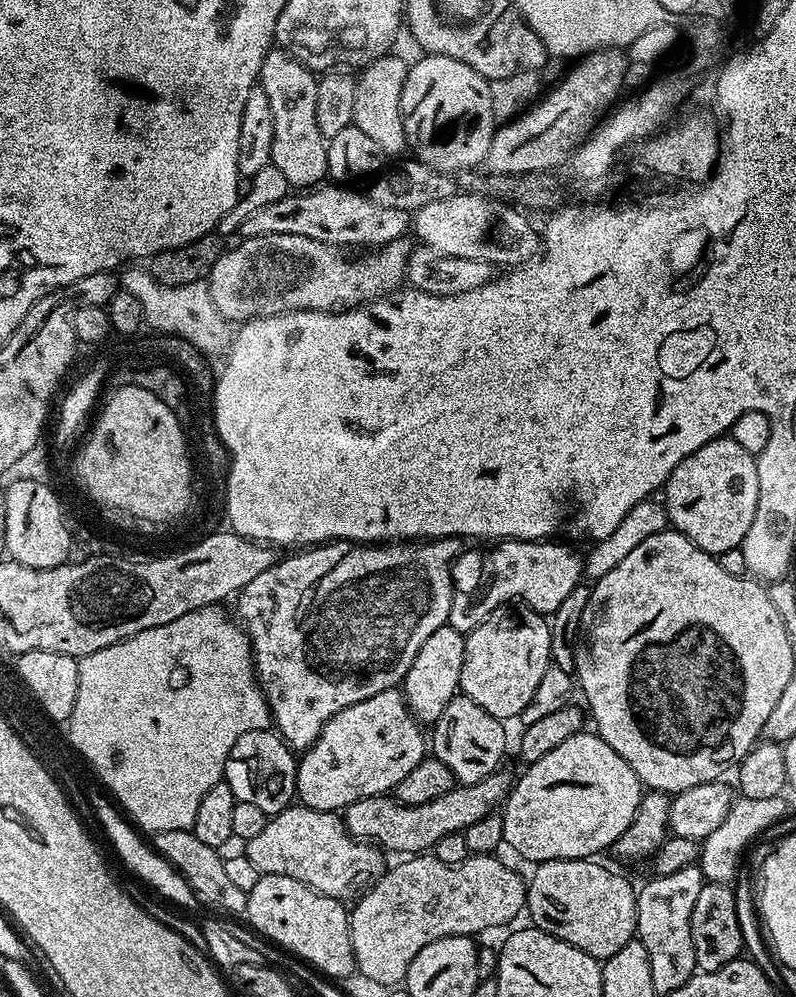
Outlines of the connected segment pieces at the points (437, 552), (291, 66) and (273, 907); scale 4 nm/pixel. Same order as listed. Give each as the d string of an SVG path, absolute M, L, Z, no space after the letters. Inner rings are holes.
M456 538L433 540L431 542L389 542L375 546L348 546L332 542L327 546L312 546L307 550L290 554L286 560L279 559L272 564L270 570L264 570L235 597L235 615L239 623L252 641L254 663L264 696L268 699L268 711L271 723L281 740L293 750L307 750L320 737L324 727L336 714L346 706L354 706L363 700L374 698L374 694L382 694L382 690L396 688L410 670L414 658L418 658L418 650L422 650L422 642L434 634L434 630L445 627L448 615L454 611L452 604L452 563L460 552L461 541Z
M269 48L262 62L259 87L266 90L274 110L274 146L272 164L286 174L286 182L296 190L308 190L328 176L328 140L318 130L318 76L284 48Z
M282 874L261 875L254 890L250 890L247 894L246 919L266 939L273 940L278 947L292 952L288 954L299 958L317 973L333 981L344 981L356 972L350 912L341 901L321 892L315 892L310 886L294 878L286 878Z

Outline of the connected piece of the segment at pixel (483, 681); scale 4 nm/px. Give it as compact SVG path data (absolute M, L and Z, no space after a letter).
M505 606L465 635L460 692L474 698L486 714L505 722L515 721L530 706L530 698L534 698L534 690L538 690L551 658L549 621L527 606Z

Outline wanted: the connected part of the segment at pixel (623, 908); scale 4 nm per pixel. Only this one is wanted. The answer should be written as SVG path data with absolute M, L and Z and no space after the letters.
M589 858L587 860L545 860L539 865L540 868L533 874L532 880L526 884L526 912L532 915L531 923L537 928L541 928L546 934L550 934L554 938L558 938L562 942L570 942L570 946L574 946L578 950L582 950L586 954L590 954L598 961L606 961L614 954L618 954L618 950L622 950L622 946L626 946L626 942L630 942L636 936L636 893L635 887L628 885L628 880L624 876L619 876L616 872L611 872L604 864L599 864L599 859Z

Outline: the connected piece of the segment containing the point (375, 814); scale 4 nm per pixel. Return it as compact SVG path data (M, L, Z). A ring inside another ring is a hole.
M497 770L482 782L451 788L449 792L442 794L442 798L423 803L422 806L402 804L388 794L362 798L343 809L344 828L349 836L369 841L385 853L424 854L435 849L437 842L448 834L462 834L470 826L474 826L474 822L493 815L507 800L513 783L513 777L508 777L504 770Z

